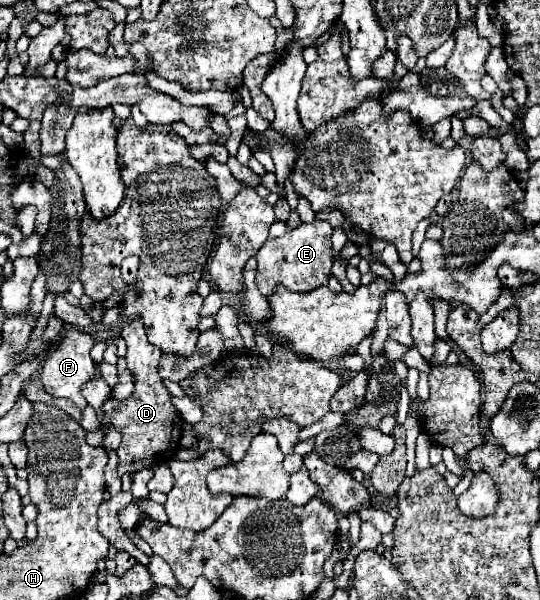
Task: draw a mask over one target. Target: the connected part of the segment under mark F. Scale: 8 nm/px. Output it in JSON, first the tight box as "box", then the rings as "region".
{"box":[41,331,95,409],"region":[[[67,331],[61,339],[61,343],[57,345],[55,351],[51,351],[45,359],[45,365],[41,369],[41,383],[45,387],[45,391],[51,395],[51,397],[65,397],[69,401],[73,401],[79,409],[85,409],[87,403],[81,395],[81,387],[85,381],[89,381],[95,373],[95,363],[93,359],[89,357],[89,351],[91,347],[95,345],[95,339],[85,333],[85,331]]]}

